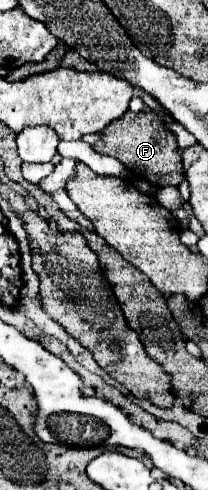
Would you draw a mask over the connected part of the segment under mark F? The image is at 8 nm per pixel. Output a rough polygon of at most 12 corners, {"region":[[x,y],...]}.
{"region":[[154,111],[124,113],[92,149],[156,187],[184,177]]}

